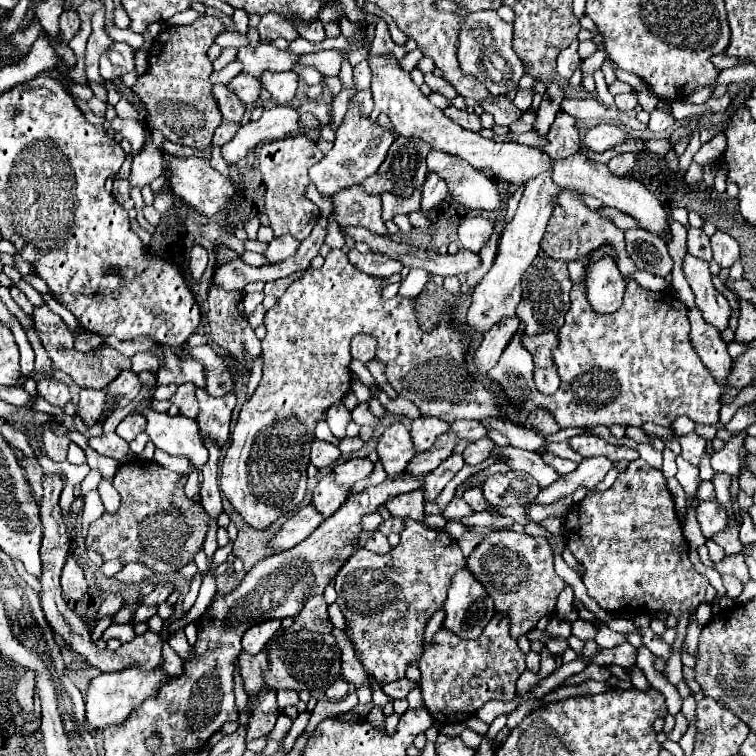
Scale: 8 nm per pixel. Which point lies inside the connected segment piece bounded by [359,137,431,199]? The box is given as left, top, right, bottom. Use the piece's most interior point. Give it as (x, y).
(403, 172)

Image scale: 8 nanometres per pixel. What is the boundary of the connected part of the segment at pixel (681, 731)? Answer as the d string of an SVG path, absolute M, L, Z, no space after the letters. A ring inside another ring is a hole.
M677 713L675 715L675 729L669 733L669 739L679 741L685 735L685 731L687 731L687 719L685 719L683 713Z

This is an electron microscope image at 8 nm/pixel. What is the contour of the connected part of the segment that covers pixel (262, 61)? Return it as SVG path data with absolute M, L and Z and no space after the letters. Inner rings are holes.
M259 45L255 49L241 47L237 51L237 61L243 63L243 71L253 77L261 77L265 71L289 71L297 67L297 55L289 51L275 49L273 45Z

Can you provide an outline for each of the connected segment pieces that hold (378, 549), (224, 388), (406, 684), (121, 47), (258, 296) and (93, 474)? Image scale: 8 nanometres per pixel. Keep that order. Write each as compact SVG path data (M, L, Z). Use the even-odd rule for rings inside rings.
M375 533L375 535L367 541L365 549L375 551L375 553L389 553L389 551L391 551L391 547L389 547L389 543L387 543L387 537L381 535L381 533Z
M201 345L189 351L191 359L199 361L205 369L205 387L211 397L223 397L231 391L231 377L227 373L225 359L211 349L211 345Z
M401 679L401 681L395 681L395 683L387 683L383 685L383 691L391 697L391 699L405 699L407 693L411 689L417 687L417 681L411 681L411 679Z
M113 43L111 49L101 57L101 77L105 81L121 79L125 73L131 73L133 69L133 49L127 43Z
M249 293L249 295L245 295L243 297L243 305L245 305L245 313L247 315L251 315L253 311L255 311L255 307L257 305L261 305L261 301L263 301L263 293Z
M91 470L85 479L80 483L78 495L85 495L89 491L97 489L100 480L101 473L97 470Z

